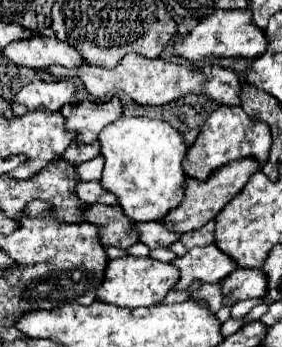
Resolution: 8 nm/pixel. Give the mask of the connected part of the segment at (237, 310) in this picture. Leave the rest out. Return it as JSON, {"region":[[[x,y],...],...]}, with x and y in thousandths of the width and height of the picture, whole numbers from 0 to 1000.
{"region":[[[901,859],[844,870],[837,879],[823,882],[816,908],[833,919],[862,916],[894,893],[894,888],[936,873],[936,859]]]}

